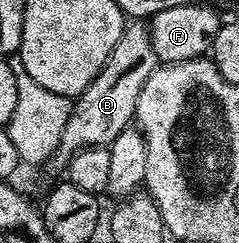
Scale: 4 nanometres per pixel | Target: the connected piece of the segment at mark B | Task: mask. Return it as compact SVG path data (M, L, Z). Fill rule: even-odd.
M144 23L125 24L118 43L114 43L114 51L106 59L106 63L98 71L98 75L80 96L72 103L72 114L66 121L66 131L62 131L60 146L56 148L54 161L60 167L67 166L68 161L79 149L109 146L122 131L133 124L138 95L142 95L142 87L146 79L158 68L158 58L152 46L152 35L149 26Z

